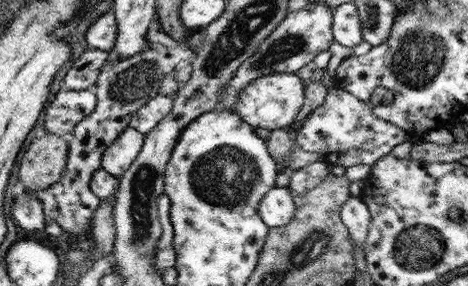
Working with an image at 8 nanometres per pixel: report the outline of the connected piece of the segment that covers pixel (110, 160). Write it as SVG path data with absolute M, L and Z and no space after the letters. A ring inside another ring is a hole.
M127 126L121 135L107 146L102 168L111 176L120 178L138 159L143 147L143 133Z

